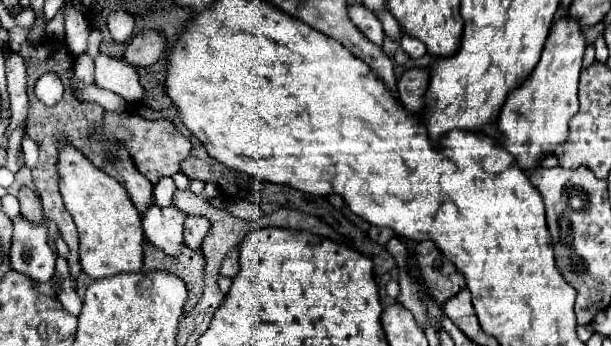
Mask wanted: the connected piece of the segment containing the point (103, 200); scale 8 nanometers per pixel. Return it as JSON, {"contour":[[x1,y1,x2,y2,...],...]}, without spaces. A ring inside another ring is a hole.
{"contour":[[59,139,59,193,63,197,65,209,73,217,79,231,79,263,81,269,93,277,109,277,117,273,141,271,143,265,143,229,141,215,135,205,129,201,123,185,113,181,107,173,93,167,89,159,73,145,67,145,65,139]]}

